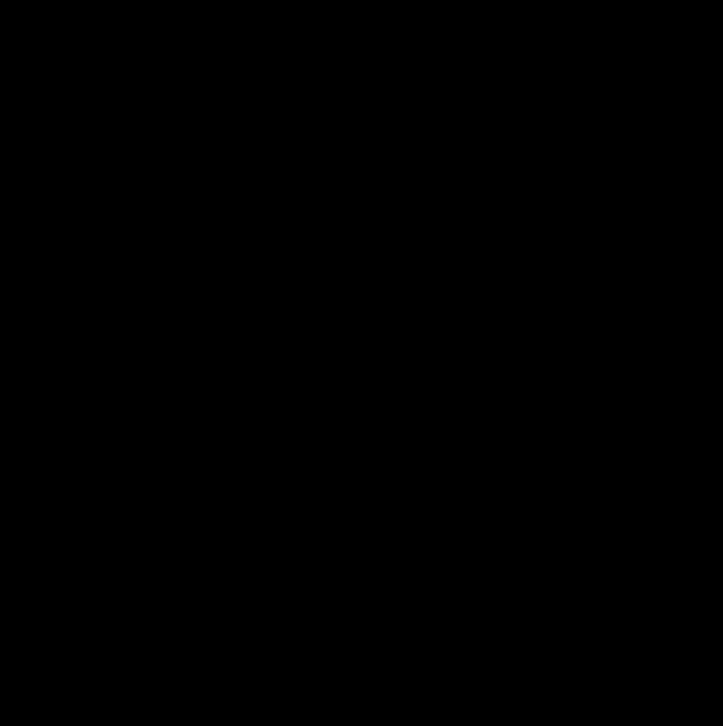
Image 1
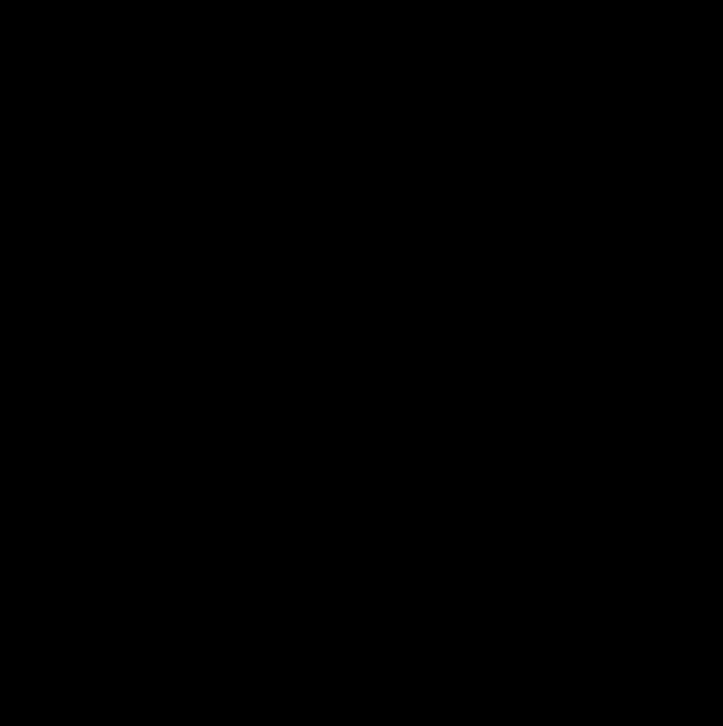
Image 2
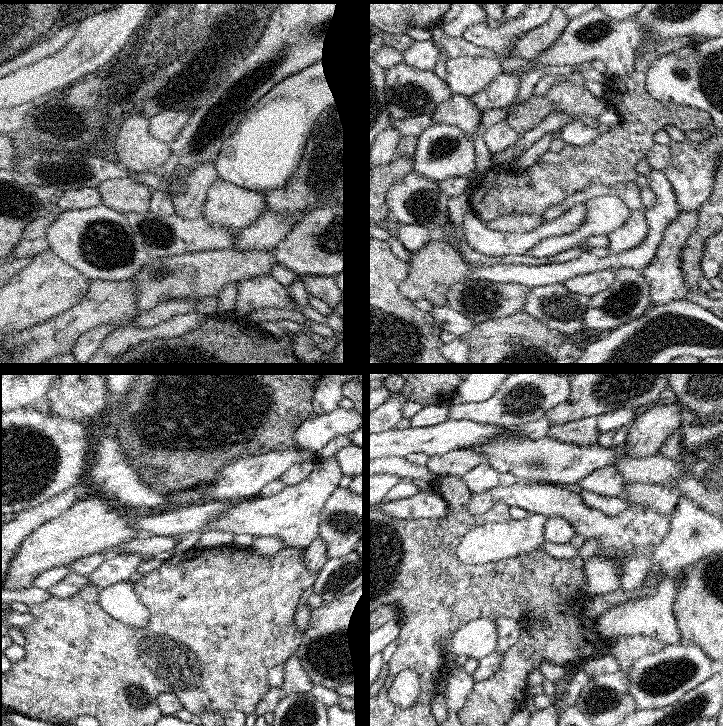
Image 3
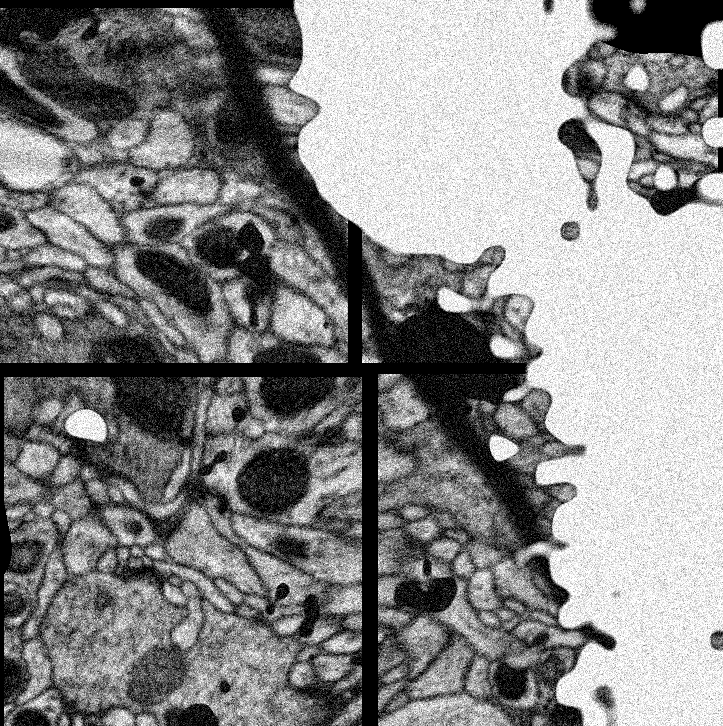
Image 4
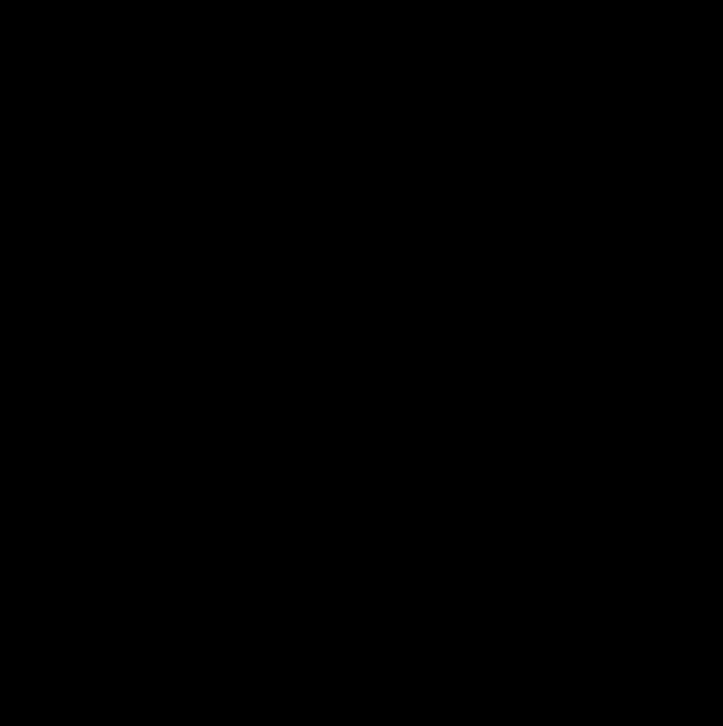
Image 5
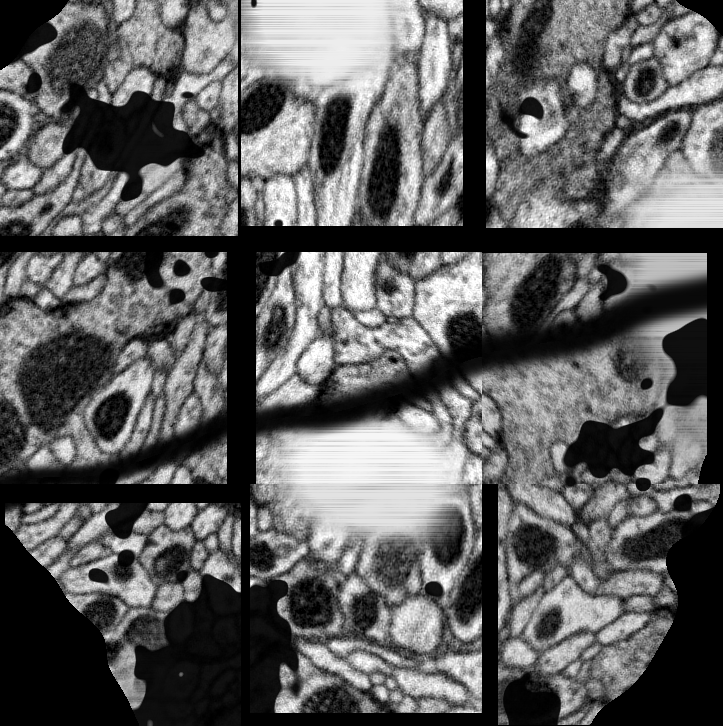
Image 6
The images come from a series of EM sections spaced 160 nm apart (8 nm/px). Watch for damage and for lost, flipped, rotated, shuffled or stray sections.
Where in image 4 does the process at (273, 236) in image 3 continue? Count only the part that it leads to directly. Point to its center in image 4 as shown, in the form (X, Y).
(64, 233)

